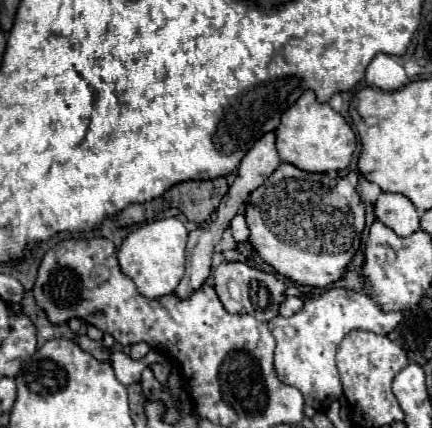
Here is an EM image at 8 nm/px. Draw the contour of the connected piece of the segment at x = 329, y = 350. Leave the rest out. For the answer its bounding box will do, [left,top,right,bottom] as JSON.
[269,289,403,411]

